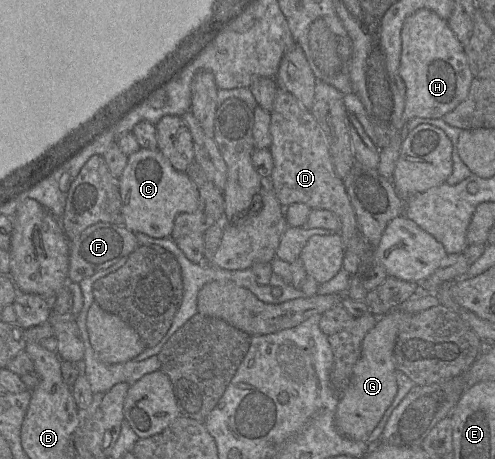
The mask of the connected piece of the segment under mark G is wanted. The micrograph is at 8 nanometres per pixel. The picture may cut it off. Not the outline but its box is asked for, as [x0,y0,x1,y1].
[335,309,411,442]

